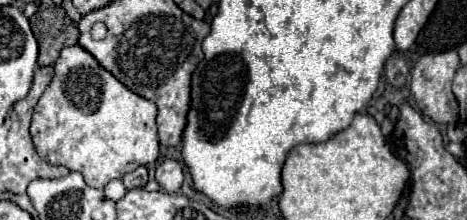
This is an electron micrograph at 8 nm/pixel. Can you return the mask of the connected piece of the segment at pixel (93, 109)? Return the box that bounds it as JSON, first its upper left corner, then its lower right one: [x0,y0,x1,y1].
[30,45,158,189]

